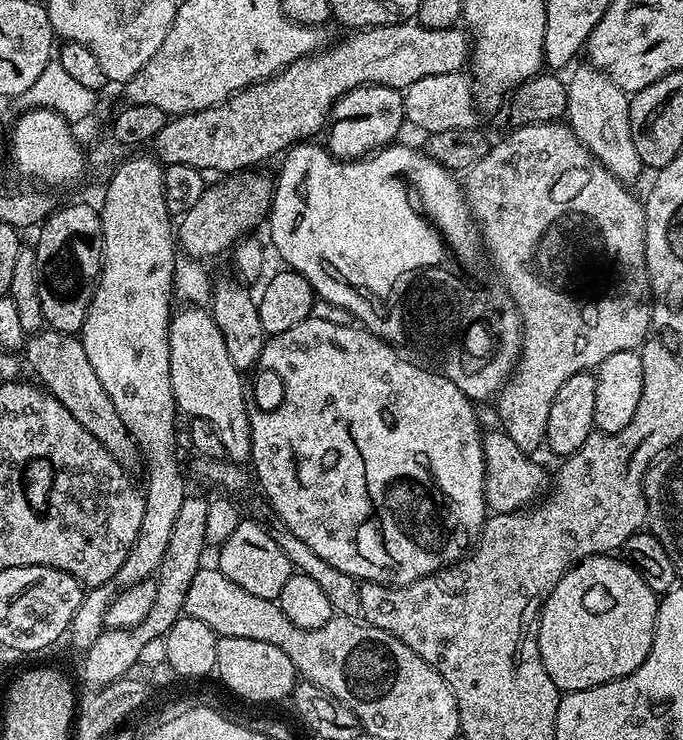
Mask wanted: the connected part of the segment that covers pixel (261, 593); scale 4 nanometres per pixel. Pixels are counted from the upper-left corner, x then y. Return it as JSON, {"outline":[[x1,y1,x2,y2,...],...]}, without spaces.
{"outline":[[251,518,241,519,238,530,226,538,224,544,219,545,220,561,218,567,230,582,238,582,242,590,250,590,250,594,258,594,258,598,279,601,282,594,282,586,286,586,286,578,294,574,294,569,290,558,274,542,272,533,268,531,263,523,257,522]]}

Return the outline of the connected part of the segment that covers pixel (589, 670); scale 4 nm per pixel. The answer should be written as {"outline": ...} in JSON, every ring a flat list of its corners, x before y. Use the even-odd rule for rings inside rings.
{"outline":[[609,554,588,556,578,561,569,572,565,572,558,586,554,586,552,593,544,599,544,609,540,611,538,646,542,654,542,666,546,666,546,674,550,674,554,686,561,693,577,692,634,674,634,670,646,662,646,654,650,654,656,633,657,607,657,593,650,590,642,574,627,559]]}

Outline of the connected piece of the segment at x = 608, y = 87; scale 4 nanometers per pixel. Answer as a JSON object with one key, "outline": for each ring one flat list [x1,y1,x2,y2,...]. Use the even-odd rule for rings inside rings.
{"outline":[[584,62,573,74,567,77,568,111,566,123,574,130,574,134,594,154,610,174,614,174,625,182,633,182,642,173,640,155,634,150,634,138,630,134,630,114,628,113,629,93,621,90,605,72,593,68]]}

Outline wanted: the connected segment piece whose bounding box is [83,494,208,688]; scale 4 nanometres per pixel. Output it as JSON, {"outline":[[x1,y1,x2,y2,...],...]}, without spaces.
{"outline":[[185,495,182,510,178,510,178,519,174,522,174,534,170,534,166,554,160,563,160,571,156,576,156,592,150,613,142,623,134,628,109,628,100,632,98,638,85,649,84,678,91,687,104,687,122,677,141,661,142,652,154,639,161,639,168,632,173,622,183,613,186,591,193,582,194,575,201,568,204,560,202,554,206,544,206,512,208,500,205,497]]}

